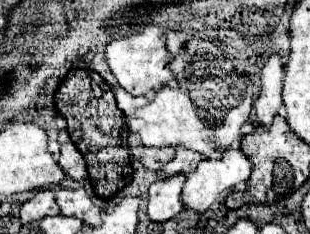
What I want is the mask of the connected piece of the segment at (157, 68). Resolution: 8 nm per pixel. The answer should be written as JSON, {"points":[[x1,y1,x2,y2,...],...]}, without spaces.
{"points":[[143,25,135,35,109,41,105,47,105,57,119,85,131,95,145,95,147,91,157,89,161,85,169,85,169,87,177,85,173,73,169,71,169,67,165,67,171,55,167,53,165,47,165,35,157,25]]}

